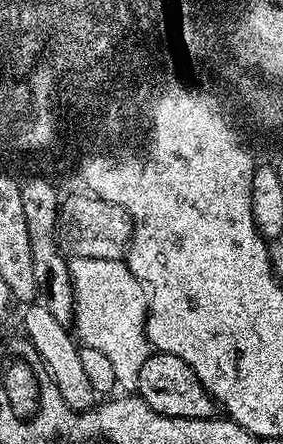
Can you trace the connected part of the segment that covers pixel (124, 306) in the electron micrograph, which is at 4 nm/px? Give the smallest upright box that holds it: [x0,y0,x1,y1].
[69,256,152,392]

